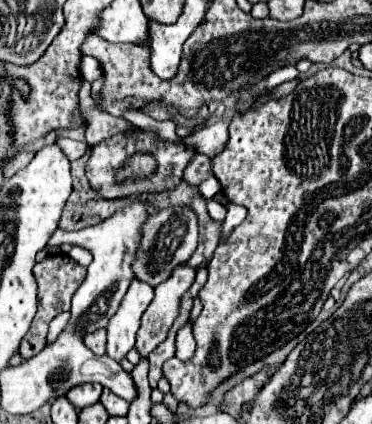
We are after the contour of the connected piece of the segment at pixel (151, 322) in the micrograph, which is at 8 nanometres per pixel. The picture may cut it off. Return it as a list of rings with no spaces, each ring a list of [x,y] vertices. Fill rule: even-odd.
[[[180,265],[172,271],[168,281],[156,287],[154,301],[142,315],[142,325],[136,335],[136,351],[140,353],[140,357],[148,359],[148,355],[166,339],[168,329],[178,315],[180,297],[194,283],[194,275],[196,271],[192,271],[188,265]]]

